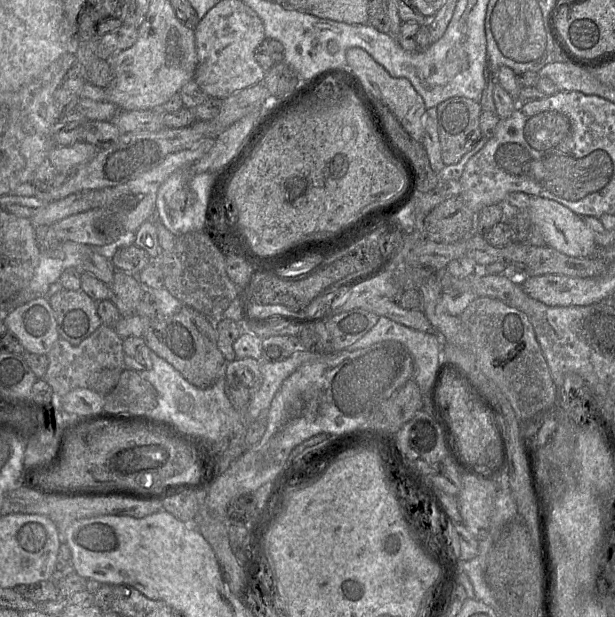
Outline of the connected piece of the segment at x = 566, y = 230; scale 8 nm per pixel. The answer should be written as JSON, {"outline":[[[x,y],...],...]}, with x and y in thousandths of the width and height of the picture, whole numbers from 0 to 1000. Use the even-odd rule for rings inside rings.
{"outline":[[[875,318],[863,319],[862,331],[855,339],[857,350],[863,361],[880,374],[893,400],[933,417],[959,417],[969,410],[974,399],[948,352],[906,326]]]}

